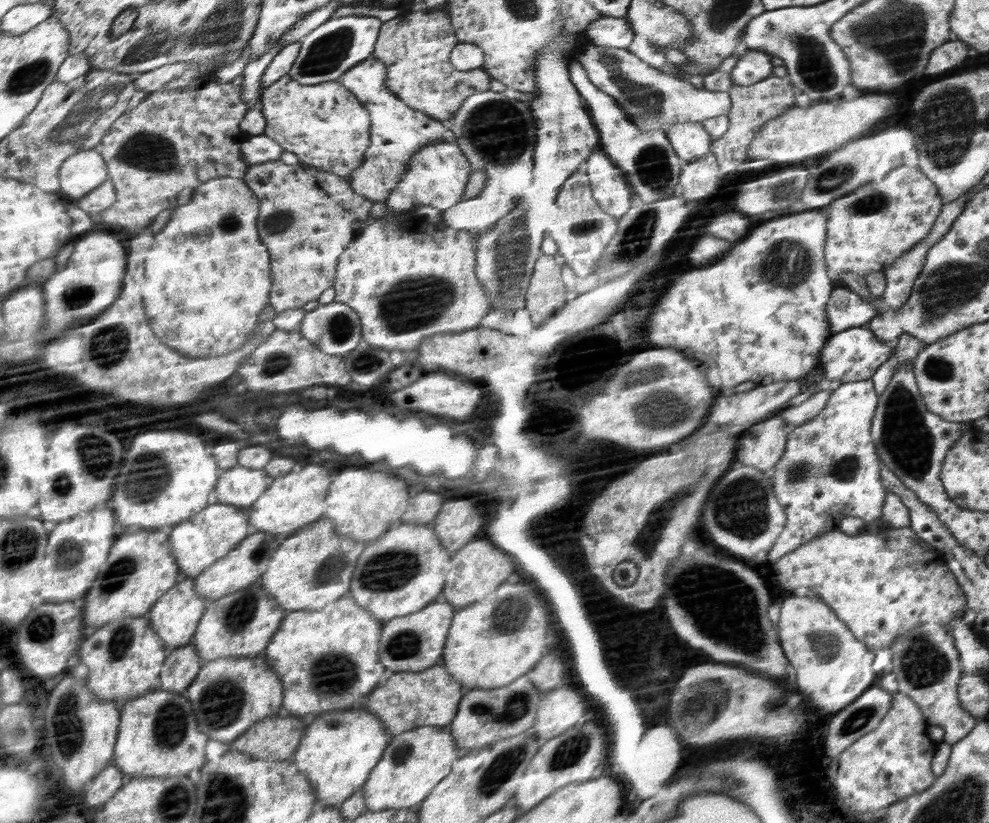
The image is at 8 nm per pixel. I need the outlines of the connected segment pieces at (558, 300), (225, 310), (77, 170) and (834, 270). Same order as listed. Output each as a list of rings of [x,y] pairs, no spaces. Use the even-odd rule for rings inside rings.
[[[542,255],[534,266],[530,287],[526,291],[526,310],[532,322],[540,326],[544,320],[561,309],[566,303],[566,288],[561,279],[561,264],[553,256]]]
[[[214,178],[195,189],[193,199],[178,207],[170,224],[155,236],[150,270],[146,270],[146,282],[150,282],[150,322],[154,322],[154,332],[164,338],[162,341],[178,346],[174,349],[200,358],[234,353],[250,341],[254,328],[262,323],[258,322],[258,314],[268,304],[272,278],[269,252],[258,234],[259,206],[258,197],[243,178]]]
[[[102,150],[79,151],[68,158],[61,170],[61,191],[71,198],[84,198],[111,179]]]
[[[917,164],[898,166],[881,181],[869,182],[854,192],[832,201],[832,204],[826,206],[826,210],[822,210],[829,219],[826,221],[825,262],[828,264],[830,276],[837,285],[841,285],[840,277],[846,271],[865,276],[872,271],[887,269],[898,257],[910,252],[914,245],[929,236],[930,229],[934,228],[938,216],[941,216],[942,208],[944,203],[937,187],[922,174]]]

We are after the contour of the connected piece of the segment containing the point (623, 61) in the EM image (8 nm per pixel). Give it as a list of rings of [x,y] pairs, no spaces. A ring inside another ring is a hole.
[[[590,44],[578,53],[577,61],[588,80],[596,88],[614,97],[642,131],[656,129],[664,132],[668,126],[686,121],[702,123],[708,118],[726,116],[732,108],[729,92],[694,88],[692,83],[669,76],[665,70],[651,68],[627,49]]]

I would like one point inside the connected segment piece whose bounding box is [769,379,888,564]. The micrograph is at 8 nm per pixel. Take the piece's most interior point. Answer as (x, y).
(830, 470)

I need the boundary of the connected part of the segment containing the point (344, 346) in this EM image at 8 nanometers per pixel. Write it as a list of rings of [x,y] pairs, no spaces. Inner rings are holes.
[[[335,300],[305,312],[298,330],[318,350],[329,355],[345,356],[363,339],[358,315],[353,307]]]

